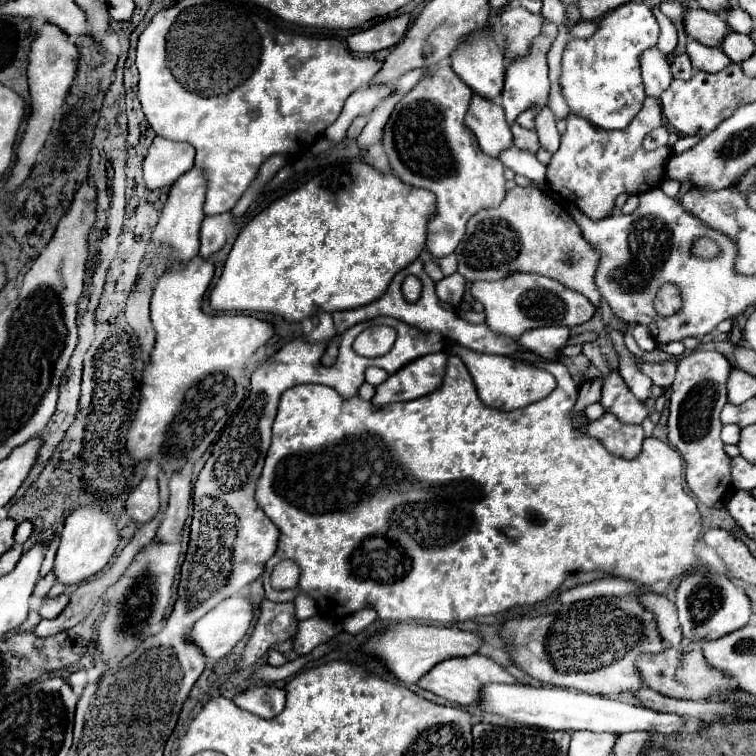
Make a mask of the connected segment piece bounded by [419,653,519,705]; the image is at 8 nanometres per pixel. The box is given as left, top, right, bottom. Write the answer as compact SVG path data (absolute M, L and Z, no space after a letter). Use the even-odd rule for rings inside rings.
M475 653L471 657L457 657L457 659L447 659L445 663L439 663L437 667L433 667L433 671L429 671L429 675L425 675L425 679L421 679L419 687L439 697L445 697L457 705L477 705L481 701L481 687L485 687L485 683L509 683L511 685L519 681L513 675L509 675L507 669L501 667L491 657Z

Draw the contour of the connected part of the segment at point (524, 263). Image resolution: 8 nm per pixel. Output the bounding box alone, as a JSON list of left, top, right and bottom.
[455,185,601,309]

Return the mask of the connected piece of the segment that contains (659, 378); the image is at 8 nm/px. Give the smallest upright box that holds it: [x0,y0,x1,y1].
[639,361,677,387]

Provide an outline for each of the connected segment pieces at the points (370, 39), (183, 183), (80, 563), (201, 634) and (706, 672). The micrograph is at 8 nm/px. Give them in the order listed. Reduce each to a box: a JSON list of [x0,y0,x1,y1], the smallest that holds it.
[[347,13,411,55],[151,167,207,261],[53,507,119,585],[189,597,253,661],[637,649,739,701]]

